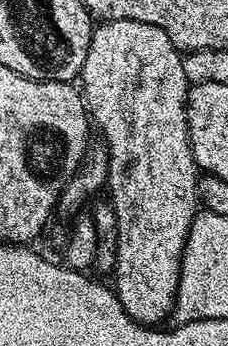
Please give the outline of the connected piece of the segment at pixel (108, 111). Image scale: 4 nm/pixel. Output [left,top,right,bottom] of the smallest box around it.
[79,21,199,327]

